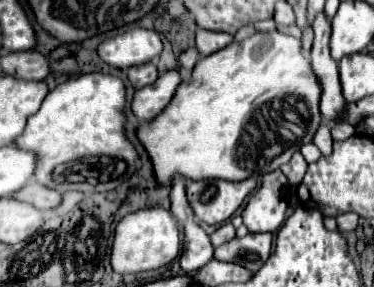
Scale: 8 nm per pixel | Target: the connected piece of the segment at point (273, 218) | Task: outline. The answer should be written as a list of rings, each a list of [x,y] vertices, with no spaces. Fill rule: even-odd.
[[[277,169],[263,177],[263,185],[251,195],[243,209],[243,223],[251,233],[277,231],[285,221],[287,211],[287,177]]]

